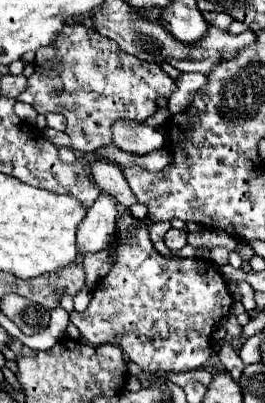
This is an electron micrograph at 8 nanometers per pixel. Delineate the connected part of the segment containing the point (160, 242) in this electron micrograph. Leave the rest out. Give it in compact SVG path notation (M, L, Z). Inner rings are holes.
M156 222L156 224L150 224L150 226L148 226L148 230L150 230L150 240L152 240L156 252L162 254L162 256L166 256L166 258L174 258L174 254L164 246L164 234L166 234L170 228L172 228L170 222Z

